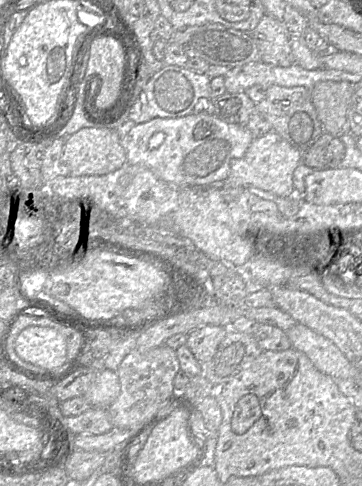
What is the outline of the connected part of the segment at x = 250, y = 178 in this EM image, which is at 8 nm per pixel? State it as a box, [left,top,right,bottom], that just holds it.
[211,131,302,197]

